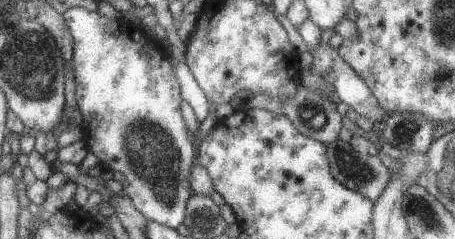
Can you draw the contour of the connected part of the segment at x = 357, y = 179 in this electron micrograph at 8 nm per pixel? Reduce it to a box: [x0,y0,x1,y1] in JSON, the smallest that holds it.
[325,139,390,203]

